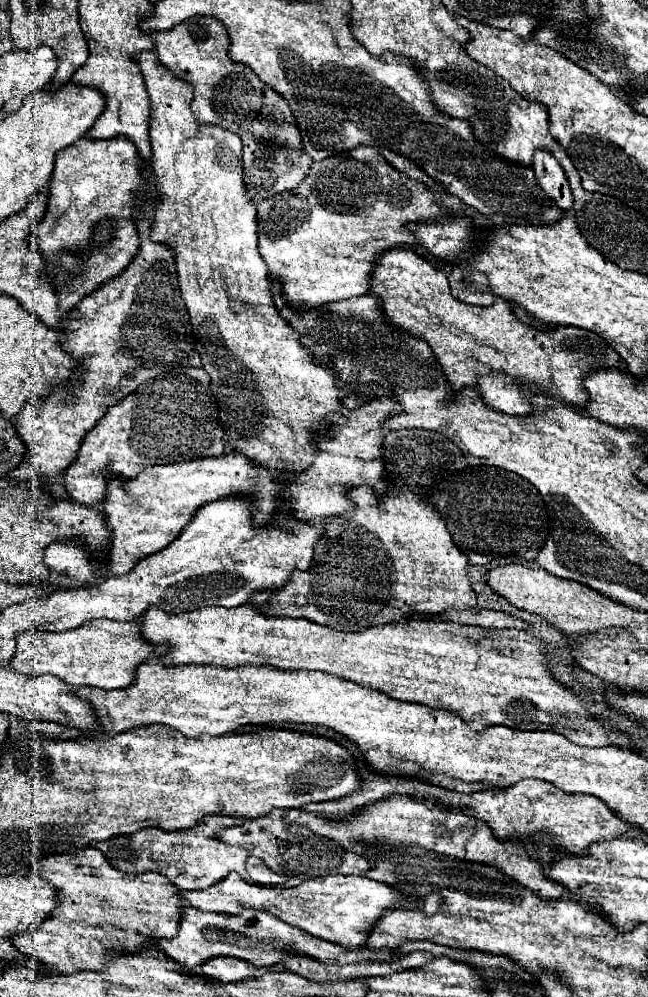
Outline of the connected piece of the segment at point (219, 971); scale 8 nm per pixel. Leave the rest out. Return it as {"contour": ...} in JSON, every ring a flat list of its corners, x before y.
{"contour":[[213,957,193,969,195,975,217,977,219,981,243,981,245,977,261,977,267,971,271,971,271,967,255,967,237,957]]}

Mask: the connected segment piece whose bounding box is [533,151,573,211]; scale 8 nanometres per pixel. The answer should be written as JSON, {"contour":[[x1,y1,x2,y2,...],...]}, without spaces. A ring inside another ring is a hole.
{"contour":[[537,151,533,157,533,171,537,177,537,183,545,191,545,195,563,211,571,209,573,195,569,189,569,181,565,177,565,171,557,163,557,159,547,151]]}

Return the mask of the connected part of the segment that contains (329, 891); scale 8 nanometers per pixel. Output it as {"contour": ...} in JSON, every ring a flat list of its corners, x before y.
{"contour":[[229,873,225,879,211,885,209,889,199,889,199,891,183,889,179,891,179,897,185,905,191,905,195,909,219,911,219,913,229,913,229,915,239,915,243,907,261,909,319,939,341,945,347,951,359,951,361,947,365,947,377,921,389,909,393,909,393,905,407,901,399,889,373,881,369,877,361,877,361,875,313,877,309,881,303,881,297,887,283,889,283,887,253,885,253,883,243,881,237,873]]}

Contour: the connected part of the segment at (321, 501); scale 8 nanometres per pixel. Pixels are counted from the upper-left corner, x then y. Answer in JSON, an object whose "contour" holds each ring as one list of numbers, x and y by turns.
{"contour":[[383,397,377,401,367,401,363,407,351,411,349,417,345,417,343,421,331,423,329,431,325,431,319,437,319,455,313,461,313,467,293,477,291,485,285,485,283,479,273,477,269,471,255,467,245,455,233,453,233,451,221,457,205,457,205,459,173,463,173,465,153,465,153,467,147,467,147,471,141,473,137,479,121,479,117,475,109,477,109,487,107,487,105,499,101,501,105,523,107,523,107,529,111,531,111,541,109,541,109,549,105,553,105,563,103,563,107,577,127,575,143,557,165,549,183,531,183,527,191,521,193,513,201,505,221,499,221,497,249,495,257,507,255,525,267,525,273,517,273,511,279,505,291,507,293,515,301,521,313,521,313,519,325,519,325,517,349,513,357,509,357,505,349,497,349,491,359,485,369,485,377,497,385,497,393,485,393,477,389,475,387,465,383,461,383,441,385,441,383,423,399,415,401,411,403,411,403,405,399,405,395,399]]}

